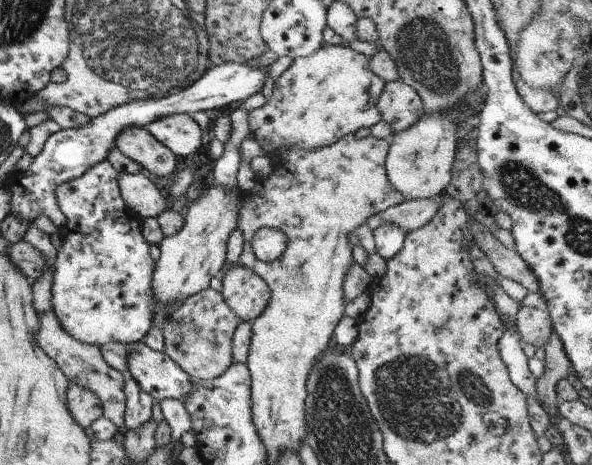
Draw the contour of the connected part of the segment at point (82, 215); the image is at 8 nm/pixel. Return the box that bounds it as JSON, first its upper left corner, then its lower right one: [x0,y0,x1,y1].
[50,158,155,347]

